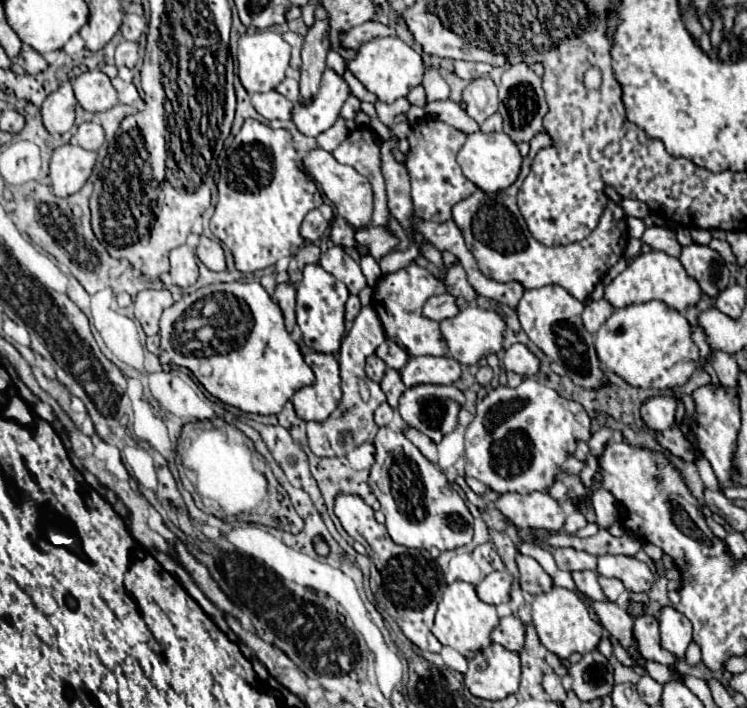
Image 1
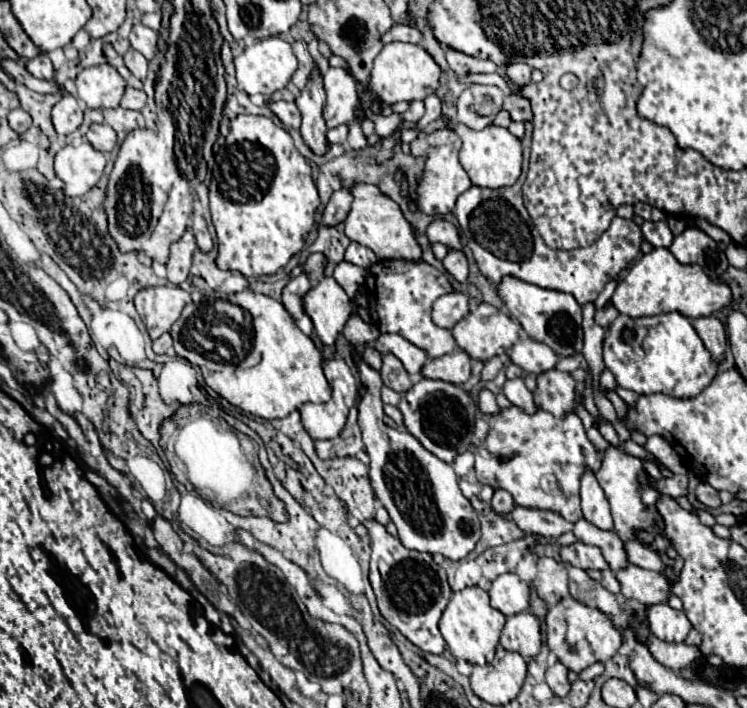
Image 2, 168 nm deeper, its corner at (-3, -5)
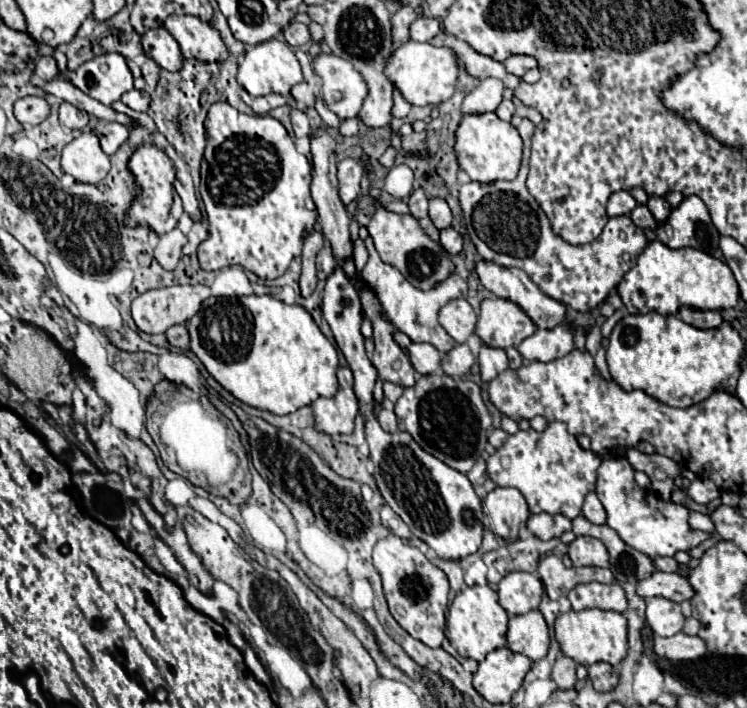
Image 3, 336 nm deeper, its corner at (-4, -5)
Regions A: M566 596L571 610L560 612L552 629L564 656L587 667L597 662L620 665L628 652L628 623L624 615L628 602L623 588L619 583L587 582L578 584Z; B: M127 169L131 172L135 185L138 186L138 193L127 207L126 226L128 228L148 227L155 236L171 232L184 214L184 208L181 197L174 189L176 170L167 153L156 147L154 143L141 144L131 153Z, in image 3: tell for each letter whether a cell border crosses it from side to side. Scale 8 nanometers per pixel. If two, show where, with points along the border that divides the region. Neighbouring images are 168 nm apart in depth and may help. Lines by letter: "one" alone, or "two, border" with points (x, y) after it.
A: two, border (571, 609), (598, 607), (601, 609), (613, 609), (623, 613)
B: one

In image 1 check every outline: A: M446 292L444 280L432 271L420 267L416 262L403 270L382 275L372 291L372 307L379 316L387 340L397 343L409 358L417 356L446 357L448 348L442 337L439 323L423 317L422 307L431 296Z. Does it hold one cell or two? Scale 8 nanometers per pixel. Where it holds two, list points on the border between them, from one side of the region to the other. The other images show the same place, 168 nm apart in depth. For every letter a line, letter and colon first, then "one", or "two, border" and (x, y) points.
A: one

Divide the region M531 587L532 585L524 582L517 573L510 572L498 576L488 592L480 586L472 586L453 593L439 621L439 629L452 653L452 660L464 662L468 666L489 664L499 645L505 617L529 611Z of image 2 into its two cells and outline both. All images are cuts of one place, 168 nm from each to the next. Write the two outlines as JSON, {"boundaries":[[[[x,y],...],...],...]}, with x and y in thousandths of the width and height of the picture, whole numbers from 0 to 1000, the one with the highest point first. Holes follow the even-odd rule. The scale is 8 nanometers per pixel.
{"boundaries":[[[[692,809],[672,811],[659,822],[653,833],[656,853],[676,871],[708,863],[711,829]]],[[[643,828],[622,829],[606,838],[588,877],[588,888],[605,922],[605,932],[627,941],[655,938],[660,932],[675,883],[675,867],[657,856],[653,836]]]]}

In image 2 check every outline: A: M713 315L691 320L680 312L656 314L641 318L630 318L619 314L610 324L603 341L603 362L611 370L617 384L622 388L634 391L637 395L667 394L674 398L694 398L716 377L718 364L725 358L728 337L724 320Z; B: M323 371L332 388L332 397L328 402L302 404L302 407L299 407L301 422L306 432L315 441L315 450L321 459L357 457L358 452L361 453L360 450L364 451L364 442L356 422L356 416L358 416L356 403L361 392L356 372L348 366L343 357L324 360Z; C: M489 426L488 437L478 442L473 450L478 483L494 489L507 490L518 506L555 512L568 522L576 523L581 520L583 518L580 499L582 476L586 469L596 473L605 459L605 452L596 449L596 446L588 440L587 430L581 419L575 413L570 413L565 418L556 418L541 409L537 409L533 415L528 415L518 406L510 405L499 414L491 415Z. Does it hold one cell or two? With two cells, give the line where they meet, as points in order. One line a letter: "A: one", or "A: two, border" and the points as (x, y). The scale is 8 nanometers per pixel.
A: two, border (691, 320), (693, 330), (709, 354), (718, 363)
B: two, border (355, 406), (347, 413), (343, 428), (335, 437), (317, 439), (315, 441)
C: one

